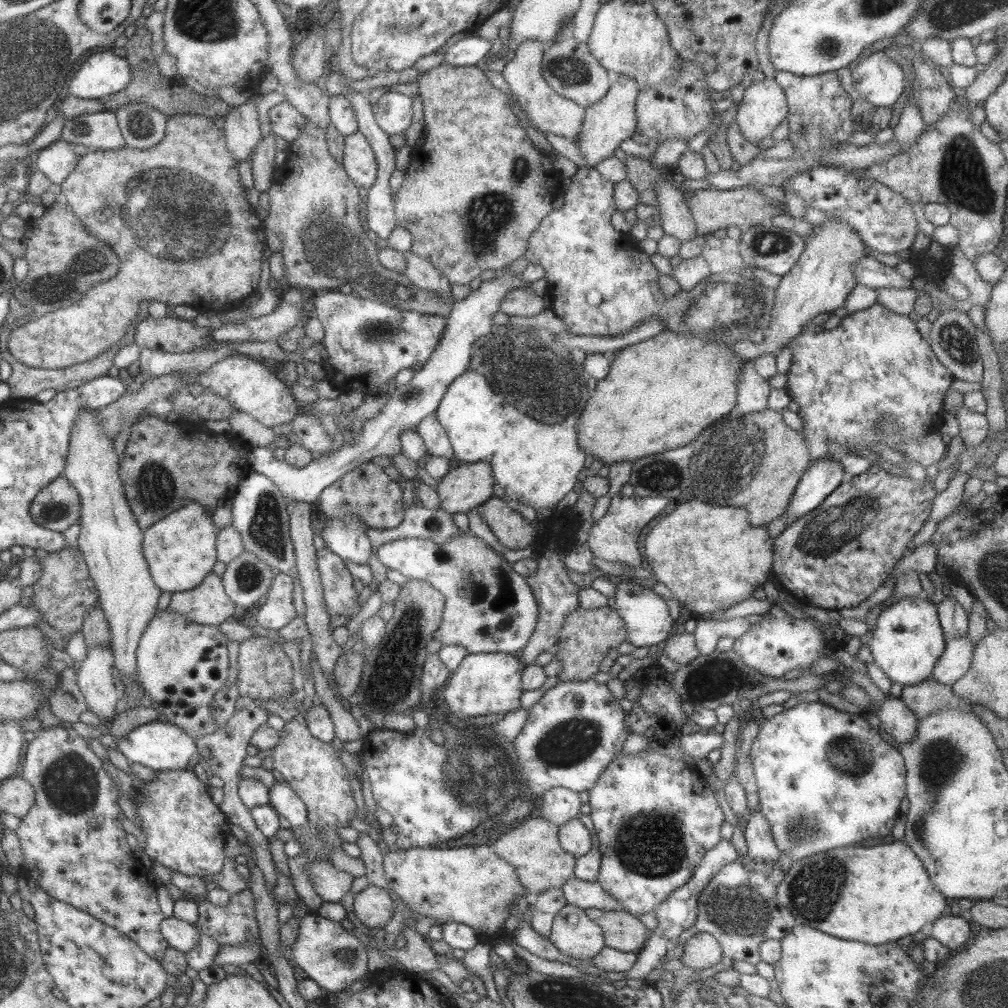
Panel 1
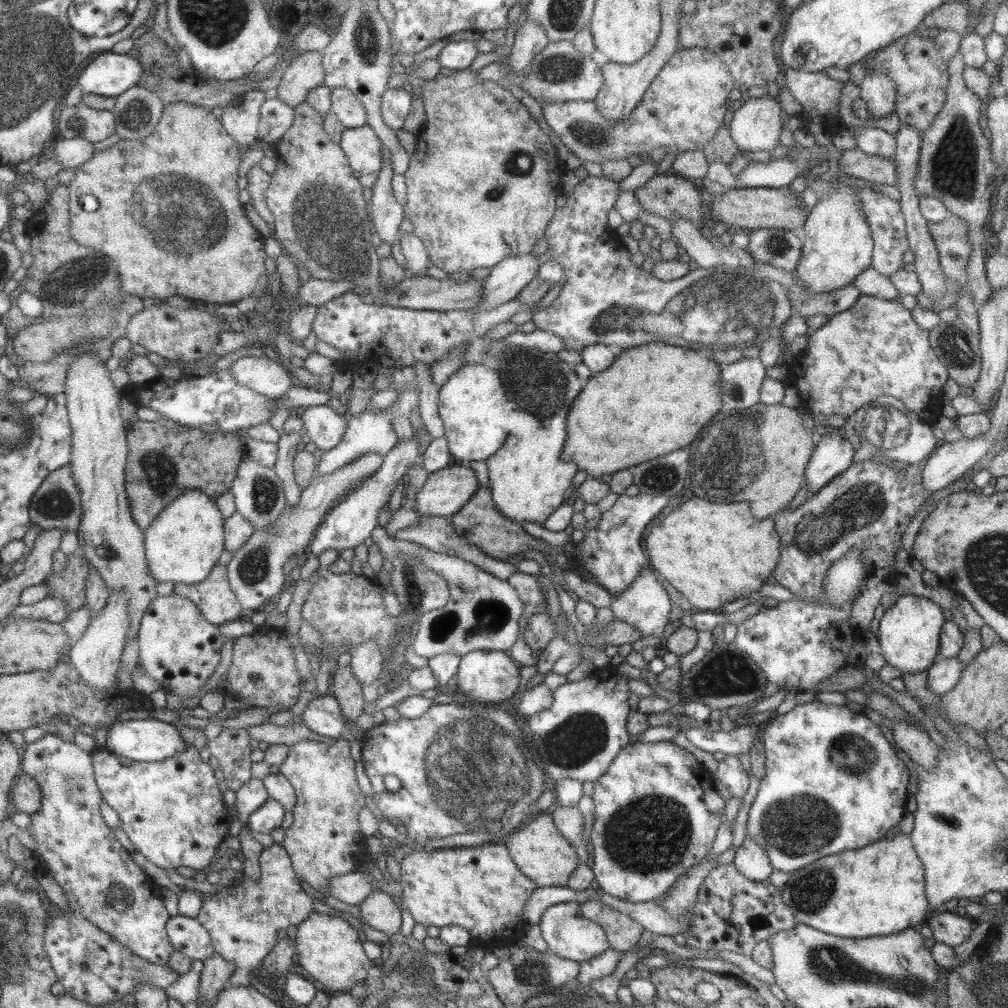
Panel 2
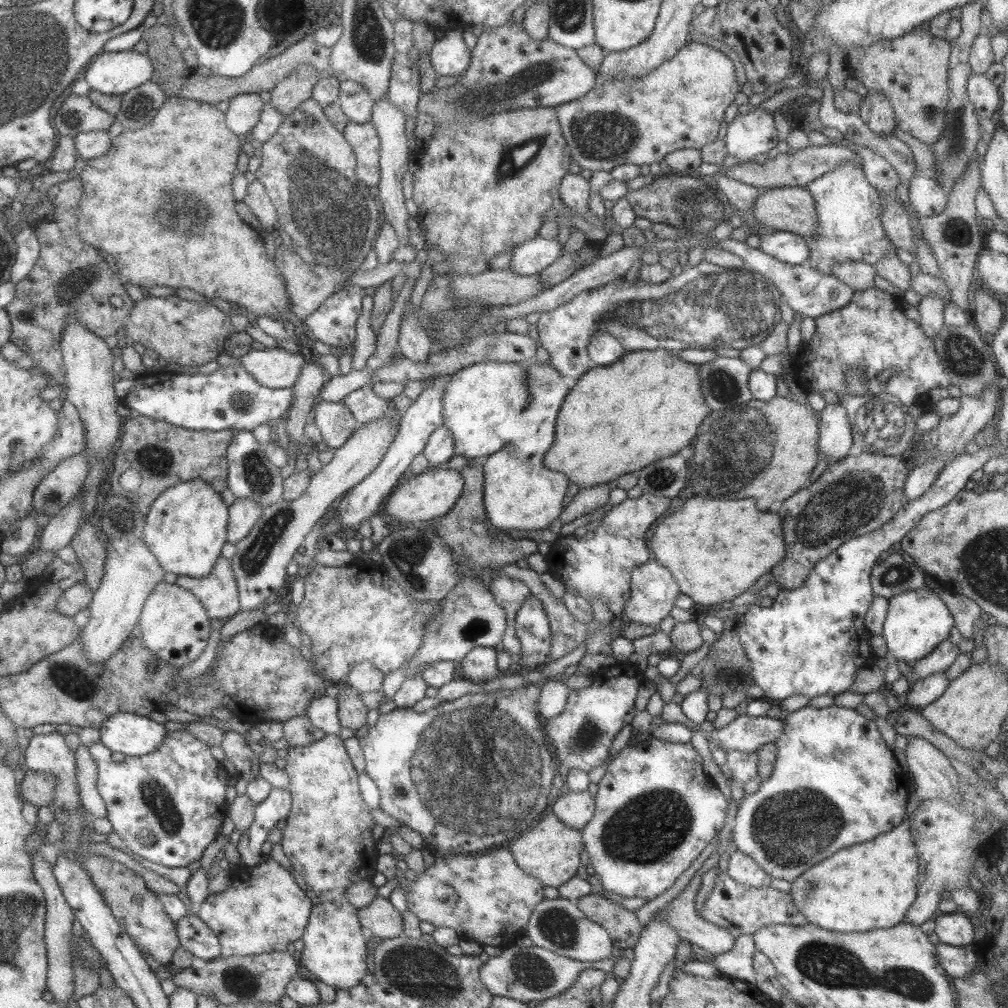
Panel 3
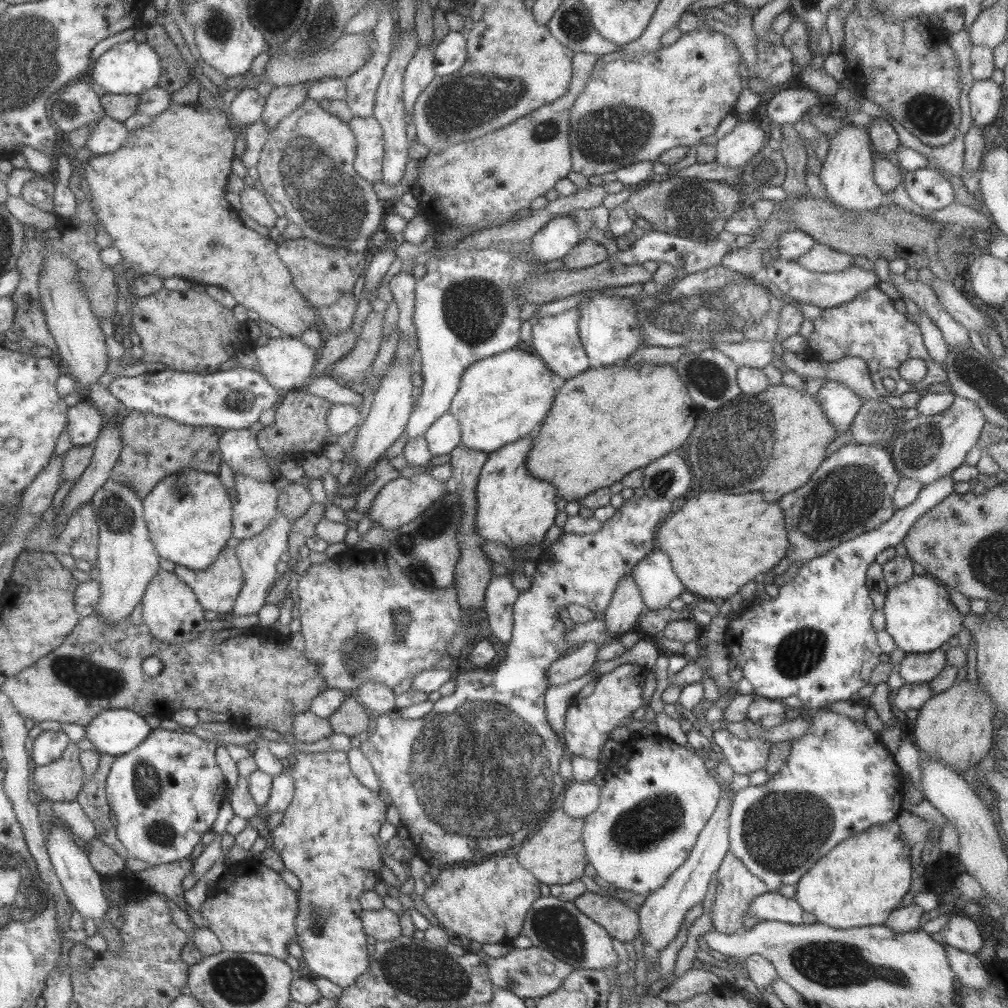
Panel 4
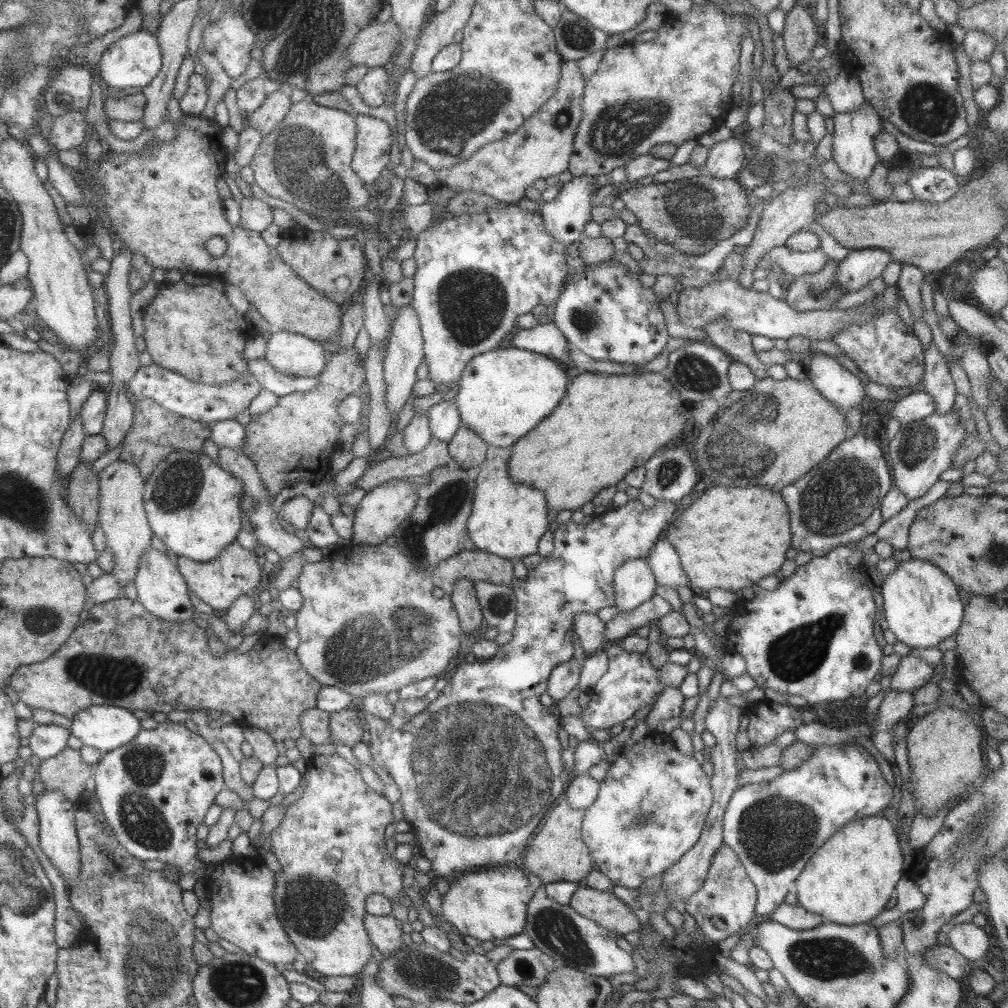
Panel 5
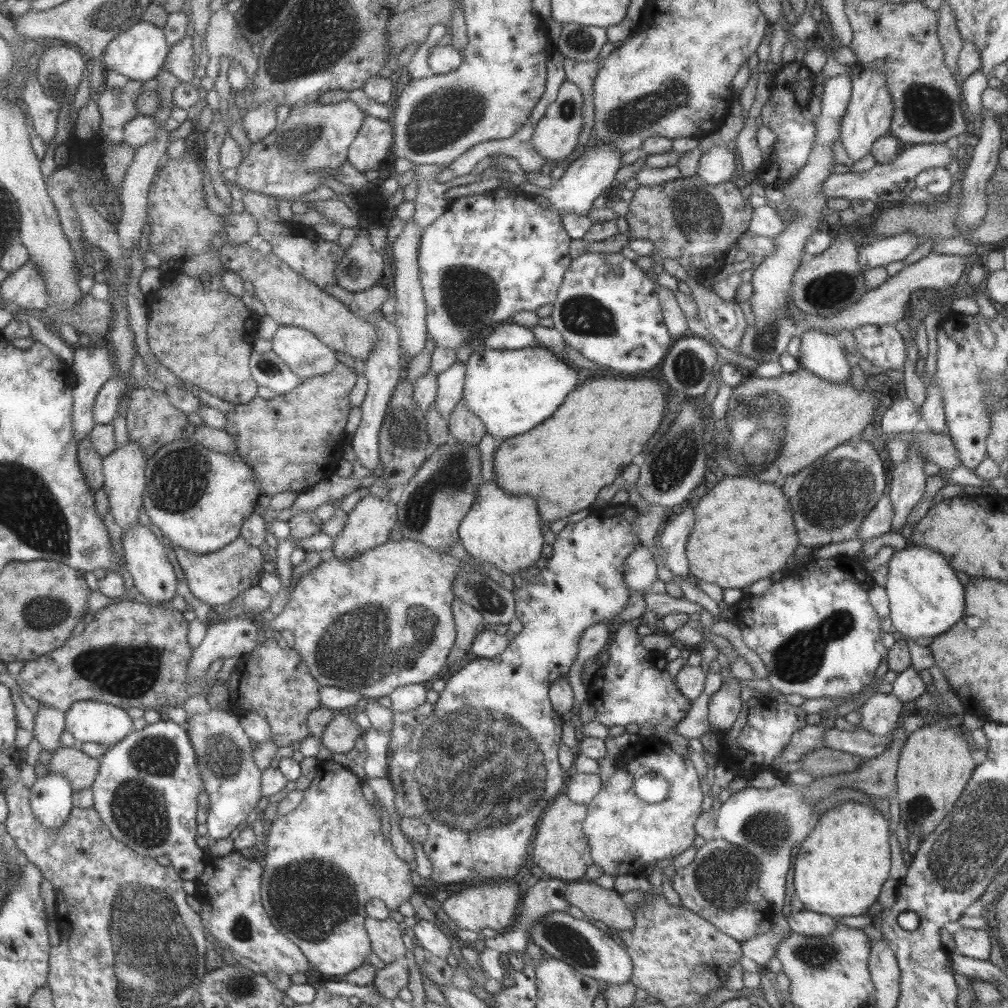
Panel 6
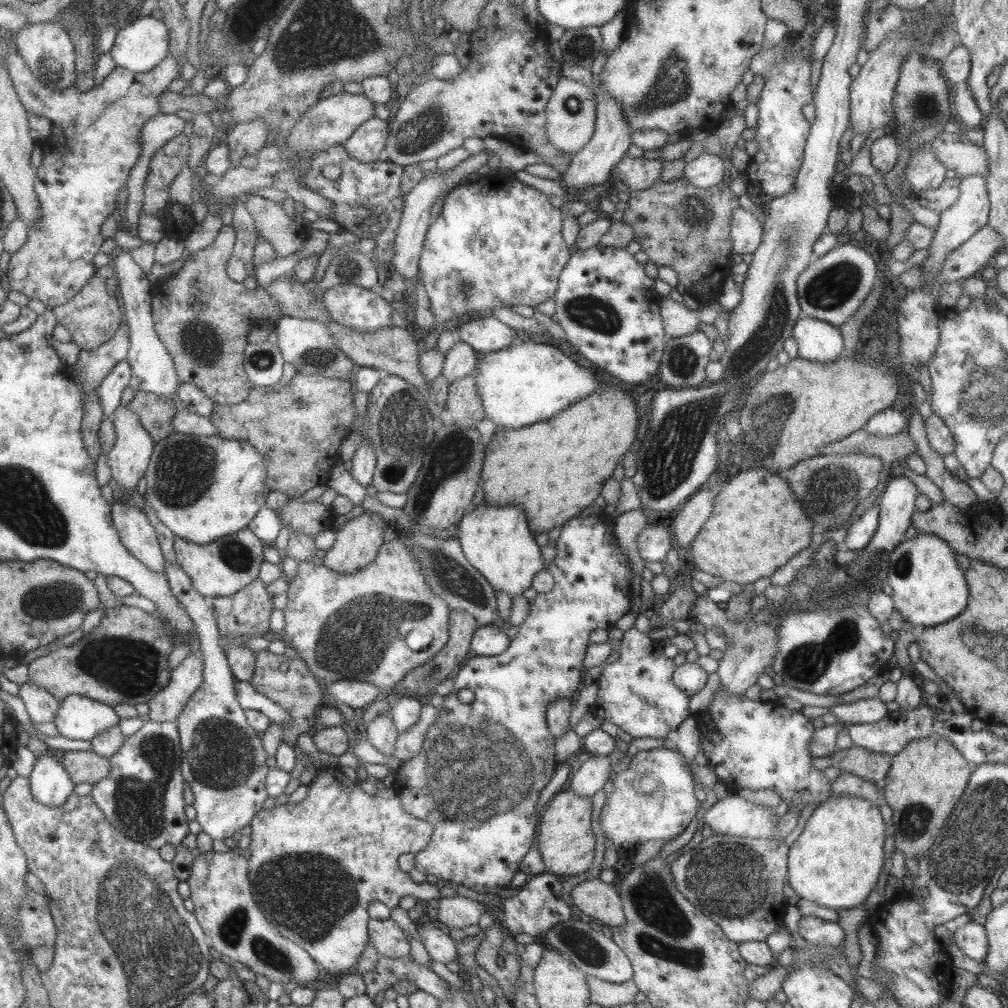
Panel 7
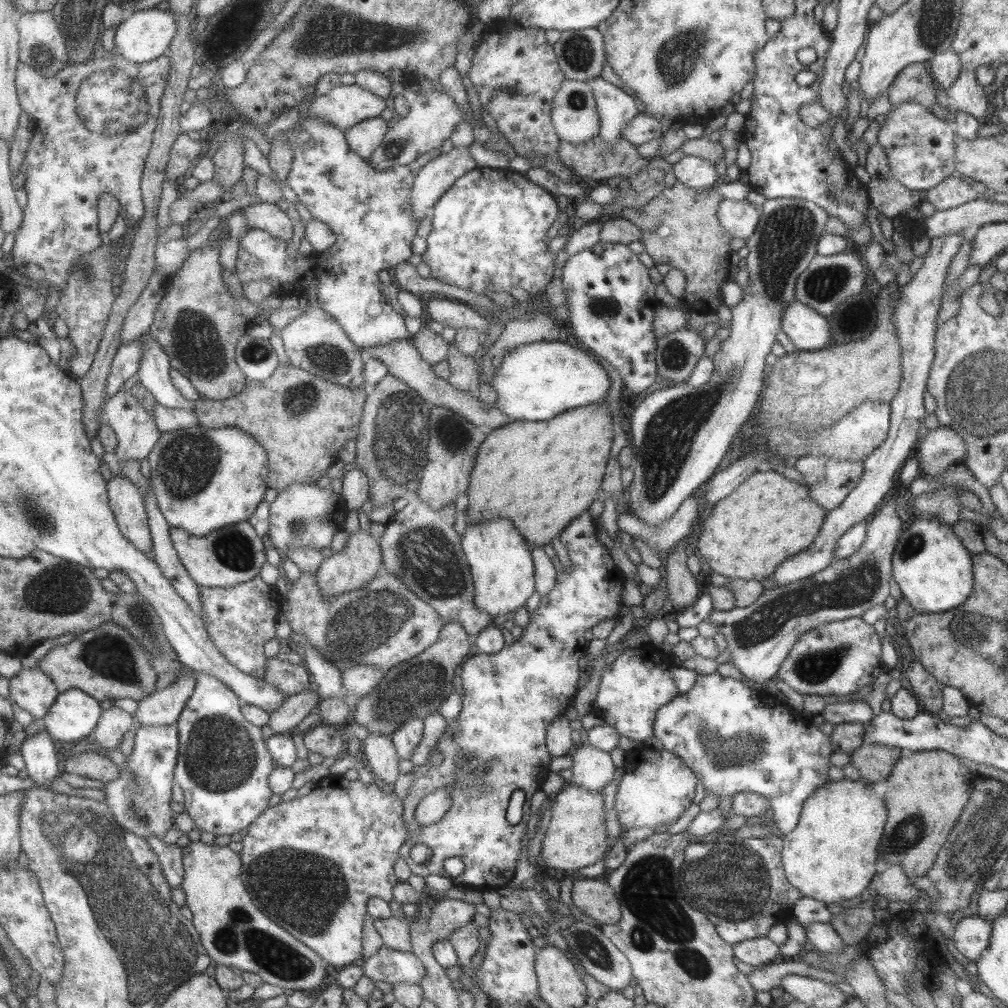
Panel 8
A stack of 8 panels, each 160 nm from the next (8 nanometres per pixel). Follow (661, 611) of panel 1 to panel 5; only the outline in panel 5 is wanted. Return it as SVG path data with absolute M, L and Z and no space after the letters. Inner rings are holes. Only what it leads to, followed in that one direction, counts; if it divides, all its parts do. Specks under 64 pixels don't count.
M667 539L656 540L646 561L653 571L657 584L670 586L675 590L676 586L689 587L689 579L681 570L681 563Z

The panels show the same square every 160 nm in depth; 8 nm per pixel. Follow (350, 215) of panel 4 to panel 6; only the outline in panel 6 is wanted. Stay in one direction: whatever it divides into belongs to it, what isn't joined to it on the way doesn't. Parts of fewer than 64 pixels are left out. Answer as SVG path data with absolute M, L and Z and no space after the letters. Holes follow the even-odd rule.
M349 99L335 104L320 104L317 101L292 107L282 124L277 125L263 140L251 143L250 149L236 166L236 175L231 184L243 192L253 192L287 201L300 200L301 193L309 193L323 186L323 180L346 160L348 148L361 128L365 113Z

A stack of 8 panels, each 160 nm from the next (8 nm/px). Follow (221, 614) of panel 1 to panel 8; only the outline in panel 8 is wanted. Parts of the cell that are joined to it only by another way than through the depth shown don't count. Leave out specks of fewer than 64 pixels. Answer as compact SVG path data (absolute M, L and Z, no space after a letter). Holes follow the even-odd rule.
M249 522L227 524L205 536L193 536L171 527L169 536L183 568L199 587L230 587L258 575L265 563L266 539L257 535Z

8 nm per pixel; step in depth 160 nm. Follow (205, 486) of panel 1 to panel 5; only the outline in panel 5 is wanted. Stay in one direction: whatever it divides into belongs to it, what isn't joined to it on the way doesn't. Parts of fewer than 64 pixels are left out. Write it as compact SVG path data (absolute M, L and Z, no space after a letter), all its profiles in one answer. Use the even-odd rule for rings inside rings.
M151 398L131 399L130 402L134 408L132 426L127 430L122 440L119 459L137 467L144 482L148 479L153 467L161 460L165 460L165 456L169 456L171 452L179 450L203 452L201 448L203 448L205 438L210 438L211 424L175 416L153 402Z

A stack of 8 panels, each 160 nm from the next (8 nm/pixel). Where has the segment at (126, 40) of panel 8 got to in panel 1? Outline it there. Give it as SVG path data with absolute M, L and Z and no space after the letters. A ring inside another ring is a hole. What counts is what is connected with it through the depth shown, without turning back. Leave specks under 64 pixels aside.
M99 52L89 56L74 72L67 94L84 99L106 99L127 86L131 73L125 58Z

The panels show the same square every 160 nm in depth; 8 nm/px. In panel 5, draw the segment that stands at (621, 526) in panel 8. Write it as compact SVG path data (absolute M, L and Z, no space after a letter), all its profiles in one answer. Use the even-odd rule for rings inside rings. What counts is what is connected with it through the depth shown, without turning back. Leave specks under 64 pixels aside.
M646 557L624 560L612 575L615 608L618 612L633 610L654 595L655 586L655 576Z

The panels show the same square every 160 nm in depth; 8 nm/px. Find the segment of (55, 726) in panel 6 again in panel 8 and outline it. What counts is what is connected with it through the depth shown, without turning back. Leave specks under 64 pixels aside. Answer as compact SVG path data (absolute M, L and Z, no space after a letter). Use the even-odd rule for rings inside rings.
M37 667L21 668L15 676L8 679L9 700L35 719L43 718L47 714L55 697L60 693L48 674Z

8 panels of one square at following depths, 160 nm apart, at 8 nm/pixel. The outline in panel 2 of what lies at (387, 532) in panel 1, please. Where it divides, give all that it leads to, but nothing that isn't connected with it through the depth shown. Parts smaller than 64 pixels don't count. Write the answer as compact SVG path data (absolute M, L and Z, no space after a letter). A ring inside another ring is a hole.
M418 517L417 525L399 530L394 536L400 541L409 541L421 545L433 552L438 552L439 554L456 556L469 564L474 564L477 568L480 568L481 570L488 572L491 576L501 580L505 580L512 574L518 572L517 567L514 564L510 564L508 561L502 561L497 558L491 558L474 544L469 544L464 538L455 535L455 531L453 531L453 527L451 527L451 517Z

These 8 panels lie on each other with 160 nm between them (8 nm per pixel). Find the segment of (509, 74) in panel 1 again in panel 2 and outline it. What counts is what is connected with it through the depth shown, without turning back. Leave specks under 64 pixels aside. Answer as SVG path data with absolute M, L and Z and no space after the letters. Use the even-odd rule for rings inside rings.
M525 19L521 26L516 28L513 46L507 65L518 74L523 74L528 69L530 60L548 44L543 27L534 20ZM685 48L673 53L673 56L661 67L658 75L653 78L627 118L622 118L613 124L597 110L594 100L565 102L537 100L537 102L540 103L542 116L547 126L580 162L594 162L601 165L612 158L627 159L630 154L639 157L641 152L645 152L649 155L651 150L655 150L655 148L663 148L666 153L701 151L722 126L725 110L729 106L729 92L734 87L735 84L728 68L716 56L715 52L705 50L705 48Z

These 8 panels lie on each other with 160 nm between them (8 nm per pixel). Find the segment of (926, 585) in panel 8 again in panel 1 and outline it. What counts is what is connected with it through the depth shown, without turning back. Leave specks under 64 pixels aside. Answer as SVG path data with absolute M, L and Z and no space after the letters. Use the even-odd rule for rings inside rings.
M906 596L880 610L868 648L873 663L881 668L889 680L903 686L917 684L931 676L932 668L939 660L946 641L936 605L923 597Z

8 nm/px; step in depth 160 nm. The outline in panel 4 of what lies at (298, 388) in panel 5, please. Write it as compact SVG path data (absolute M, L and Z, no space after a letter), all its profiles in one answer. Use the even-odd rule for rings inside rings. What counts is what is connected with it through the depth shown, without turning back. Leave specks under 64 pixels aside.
M327 374L317 376L309 381L305 386L308 395L314 395L328 400L332 405L351 404L355 408L361 408L361 394L349 391L347 386L343 386L337 380L329 377Z

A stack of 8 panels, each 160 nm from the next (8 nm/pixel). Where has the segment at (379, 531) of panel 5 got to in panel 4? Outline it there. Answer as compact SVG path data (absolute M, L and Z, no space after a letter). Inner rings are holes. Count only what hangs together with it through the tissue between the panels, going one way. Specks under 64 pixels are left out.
M428 472L409 478L396 477L383 485L376 493L367 510L366 523L375 523L385 530L395 531L397 528L411 522L421 515L434 500L440 499L445 494L443 481L433 479Z

